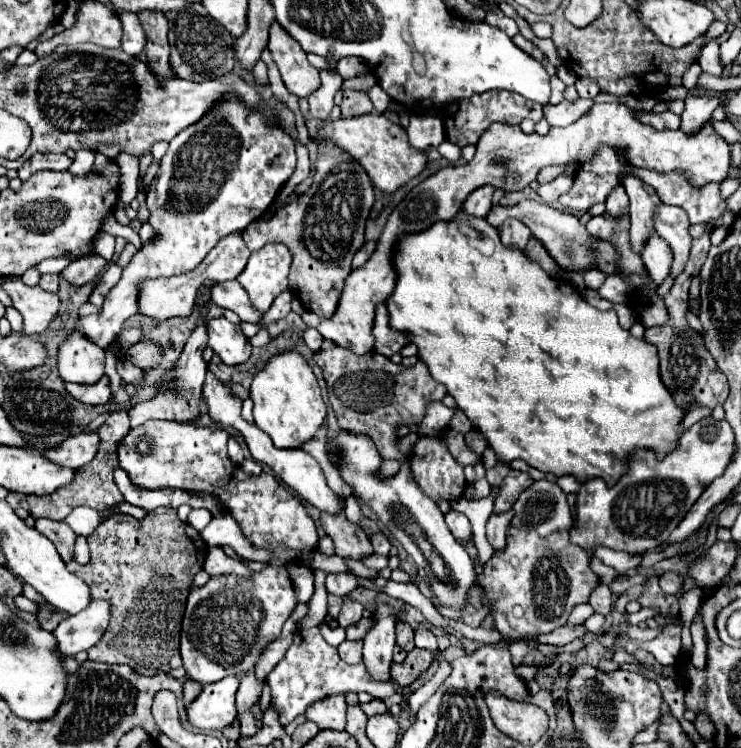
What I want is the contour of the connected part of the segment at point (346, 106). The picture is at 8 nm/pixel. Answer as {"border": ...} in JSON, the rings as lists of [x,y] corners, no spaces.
{"border":[[[344,91],[342,99],[342,117],[354,117],[354,115],[364,115],[374,111],[374,105],[364,91]]]}

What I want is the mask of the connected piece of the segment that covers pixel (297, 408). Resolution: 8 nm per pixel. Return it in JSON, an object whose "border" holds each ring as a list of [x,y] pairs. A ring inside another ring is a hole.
{"border":[[[298,351],[272,355],[264,369],[254,377],[250,385],[250,399],[254,401],[252,411],[256,425],[266,431],[280,449],[300,447],[304,441],[312,439],[326,417],[326,405],[322,401],[316,375]]]}

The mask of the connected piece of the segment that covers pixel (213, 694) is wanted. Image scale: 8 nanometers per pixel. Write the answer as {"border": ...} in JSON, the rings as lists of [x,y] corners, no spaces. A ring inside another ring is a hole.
{"border":[[[226,677],[218,683],[210,683],[202,693],[186,707],[188,721],[194,729],[224,729],[236,719],[236,701],[238,679]]]}

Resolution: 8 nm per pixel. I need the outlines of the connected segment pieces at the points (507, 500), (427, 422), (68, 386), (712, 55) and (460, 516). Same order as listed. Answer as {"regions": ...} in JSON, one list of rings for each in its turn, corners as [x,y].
{"regions":[[[[510,471],[510,475],[500,485],[500,495],[494,501],[494,513],[501,513],[510,510],[512,503],[518,499],[518,495],[532,485],[532,477],[524,471]]],[[[440,401],[430,403],[426,411],[426,419],[420,423],[418,435],[430,435],[430,433],[436,433],[438,429],[444,429],[452,417],[454,417],[454,409],[448,409]]],[[[104,375],[94,385],[78,385],[78,383],[64,383],[64,389],[78,401],[86,405],[104,405],[110,401],[110,387],[108,377]]],[[[718,37],[710,39],[710,43],[706,43],[702,47],[702,53],[698,57],[698,65],[702,67],[704,73],[712,73],[712,75],[722,75],[724,67],[720,61],[720,43]]],[[[448,511],[446,513],[446,525],[450,527],[452,535],[458,539],[458,541],[464,541],[464,539],[470,539],[472,537],[472,531],[470,531],[470,523],[468,523],[468,517],[464,513],[458,513],[458,511]]]]}

